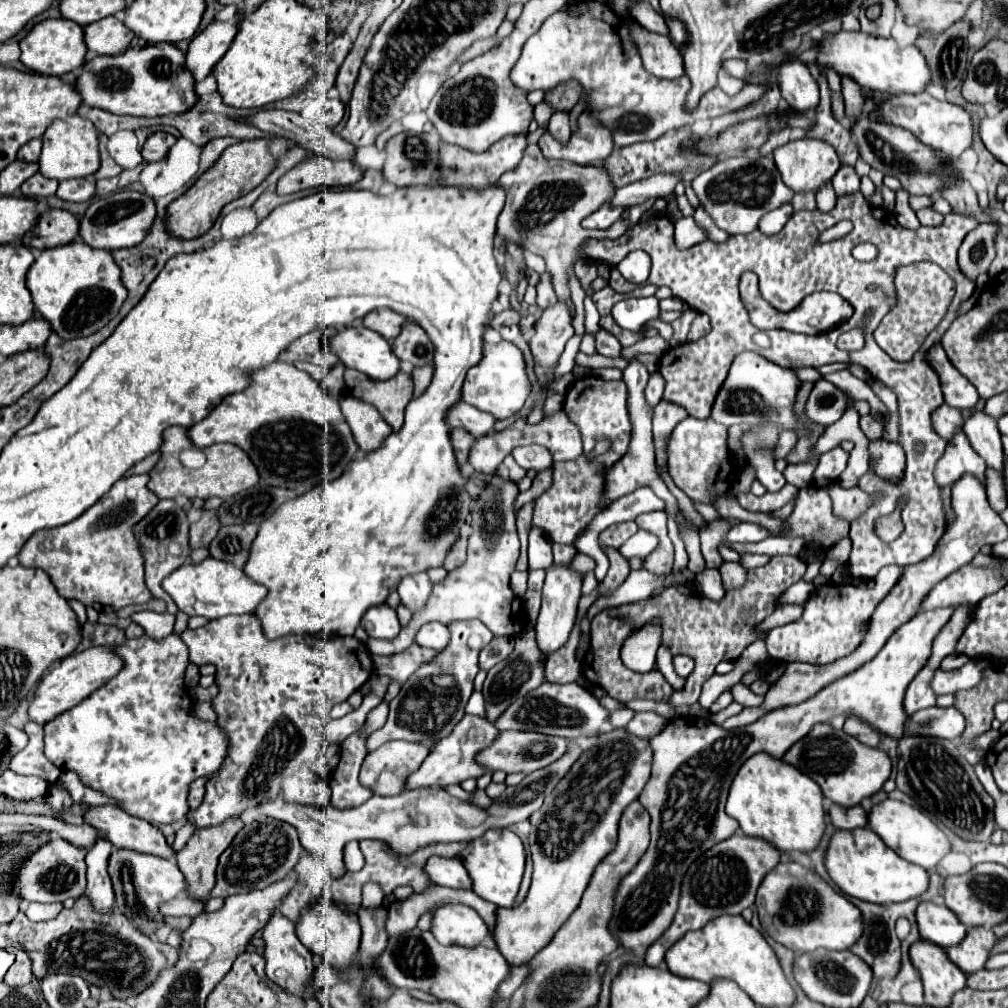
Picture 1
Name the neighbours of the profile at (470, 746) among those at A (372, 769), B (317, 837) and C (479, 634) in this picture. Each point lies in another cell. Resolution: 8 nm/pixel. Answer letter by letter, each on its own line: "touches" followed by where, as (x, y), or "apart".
A: touches (415, 771)
B: touches (424, 786)
C: touches (452, 729)

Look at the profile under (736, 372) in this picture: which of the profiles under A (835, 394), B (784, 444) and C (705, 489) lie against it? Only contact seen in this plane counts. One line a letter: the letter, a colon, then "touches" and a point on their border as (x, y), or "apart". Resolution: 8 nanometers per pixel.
A: touches (813, 421)
B: touches (794, 443)
C: touches (718, 423)

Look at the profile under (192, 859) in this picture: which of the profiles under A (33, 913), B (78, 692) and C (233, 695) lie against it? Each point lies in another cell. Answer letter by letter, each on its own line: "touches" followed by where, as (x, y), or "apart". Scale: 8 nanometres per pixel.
A: apart
B: apart
C: touches (219, 824)

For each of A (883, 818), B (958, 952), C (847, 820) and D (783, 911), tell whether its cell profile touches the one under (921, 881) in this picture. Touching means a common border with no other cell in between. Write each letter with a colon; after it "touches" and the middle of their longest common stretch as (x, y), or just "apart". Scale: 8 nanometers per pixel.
A: touches (895, 851)
B: apart
C: touches (852, 829)
D: touches (844, 894)

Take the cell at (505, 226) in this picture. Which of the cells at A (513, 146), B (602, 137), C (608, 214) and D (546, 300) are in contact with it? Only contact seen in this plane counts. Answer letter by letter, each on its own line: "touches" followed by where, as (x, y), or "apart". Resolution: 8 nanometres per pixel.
A: touches (515, 166)
B: touches (564, 160)
C: touches (597, 229)
D: touches (552, 286)

